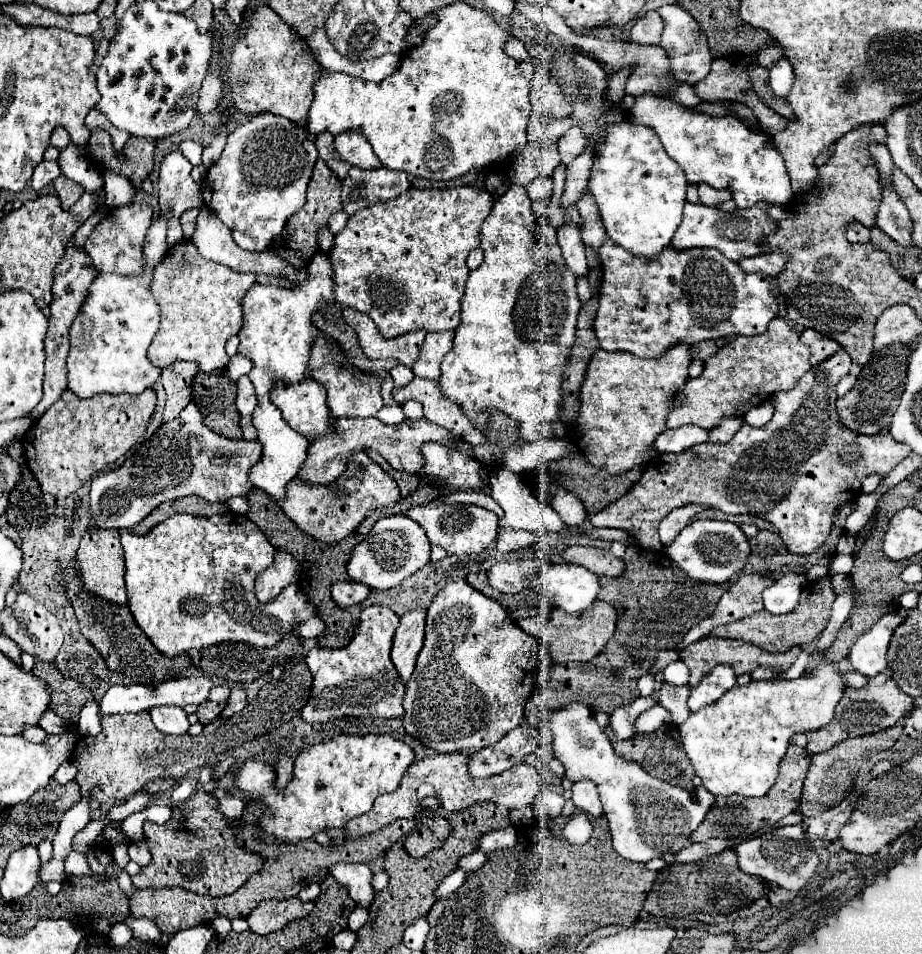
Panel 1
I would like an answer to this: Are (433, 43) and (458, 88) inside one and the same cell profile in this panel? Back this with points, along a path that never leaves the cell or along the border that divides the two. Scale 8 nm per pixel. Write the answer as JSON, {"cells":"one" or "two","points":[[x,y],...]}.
{"cells":"one","points":[[437,67]]}

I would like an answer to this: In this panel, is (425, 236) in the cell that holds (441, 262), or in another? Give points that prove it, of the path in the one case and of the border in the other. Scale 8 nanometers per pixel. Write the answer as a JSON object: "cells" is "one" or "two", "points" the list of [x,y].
{"cells":"one","points":[[439,245]]}

